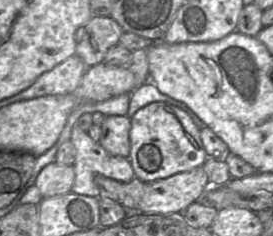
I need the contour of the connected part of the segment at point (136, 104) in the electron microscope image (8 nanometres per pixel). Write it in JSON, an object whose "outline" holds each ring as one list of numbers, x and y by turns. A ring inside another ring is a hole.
{"outline":[[146,81,130,94,129,108,126,116,131,119,139,109,156,101,167,102,180,108,190,116,200,130,206,126,186,104,161,93,152,81]]}

